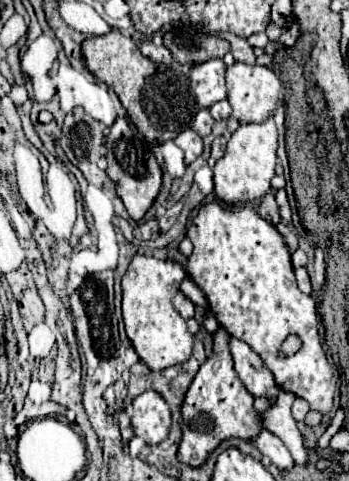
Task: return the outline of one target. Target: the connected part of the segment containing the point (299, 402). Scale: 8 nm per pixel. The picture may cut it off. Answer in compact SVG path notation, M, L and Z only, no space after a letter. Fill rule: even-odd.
M296 397L294 405L292 405L292 417L294 417L296 421L304 421L304 417L306 417L306 413L308 413L308 411L310 411L308 401L306 401L306 399Z

